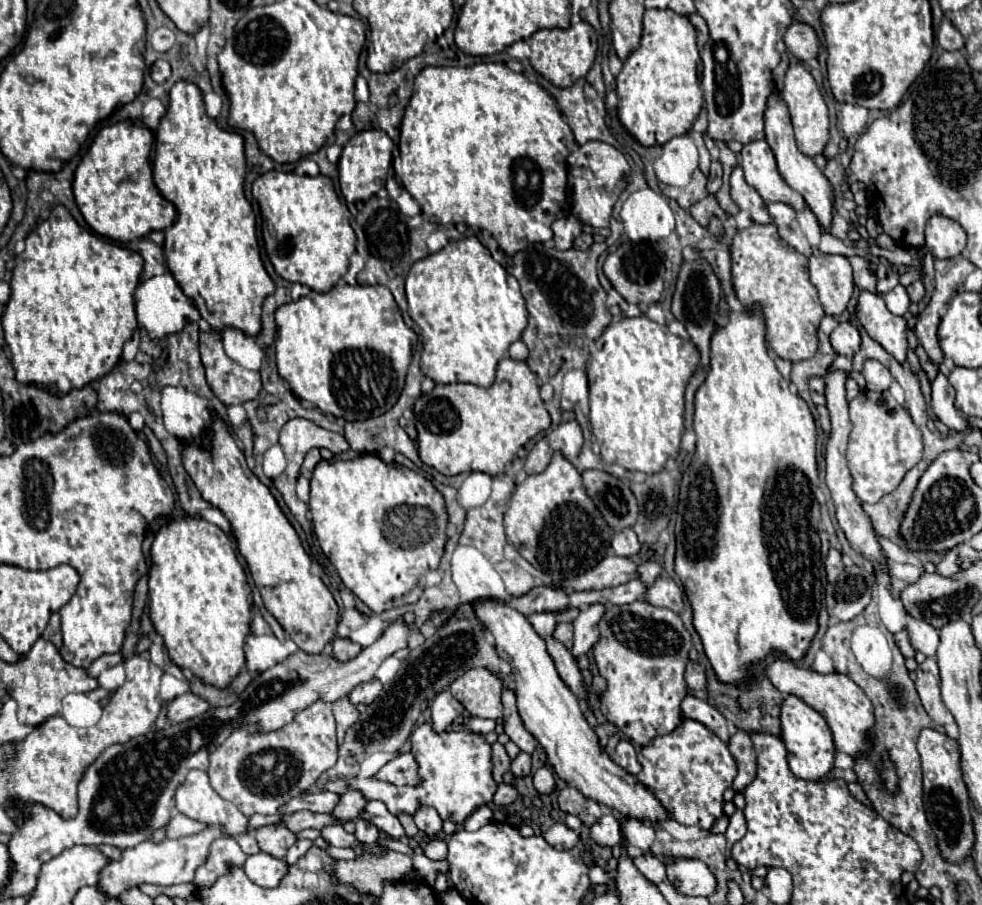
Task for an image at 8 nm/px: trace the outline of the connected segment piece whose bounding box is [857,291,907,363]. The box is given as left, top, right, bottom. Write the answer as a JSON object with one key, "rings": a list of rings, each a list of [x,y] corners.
{"rings":[[[861,291],[857,303],[857,317],[873,341],[877,341],[899,363],[905,361],[907,323],[903,317],[897,317],[887,309],[883,295]]]}

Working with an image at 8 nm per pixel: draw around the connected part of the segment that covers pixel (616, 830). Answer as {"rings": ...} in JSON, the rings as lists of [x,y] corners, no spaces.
{"rings":[[[605,813],[603,817],[599,817],[599,821],[595,825],[591,825],[591,839],[597,845],[615,847],[621,841],[621,825],[619,825],[619,821],[611,813]]]}

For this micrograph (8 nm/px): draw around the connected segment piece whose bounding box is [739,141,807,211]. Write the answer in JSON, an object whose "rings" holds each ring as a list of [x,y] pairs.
{"rings":[[[751,141],[743,145],[739,165],[745,171],[745,181],[757,189],[763,201],[781,201],[791,205],[795,211],[803,211],[807,207],[803,197],[795,193],[779,175],[775,155],[767,141]]]}

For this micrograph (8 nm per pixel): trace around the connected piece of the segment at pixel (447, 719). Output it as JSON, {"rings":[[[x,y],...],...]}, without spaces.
{"rings":[[[441,691],[431,703],[431,721],[435,731],[445,731],[457,717],[461,717],[463,705],[449,693]]]}

